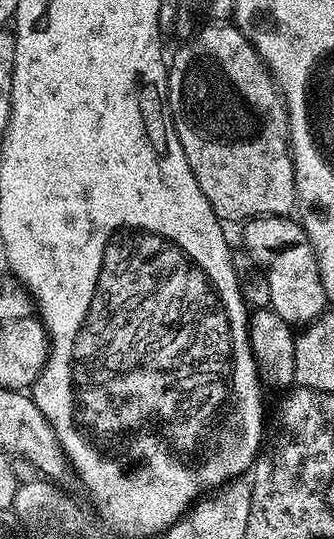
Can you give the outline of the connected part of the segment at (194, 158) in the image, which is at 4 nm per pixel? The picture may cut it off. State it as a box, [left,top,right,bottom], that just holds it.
[167,21,296,224]

